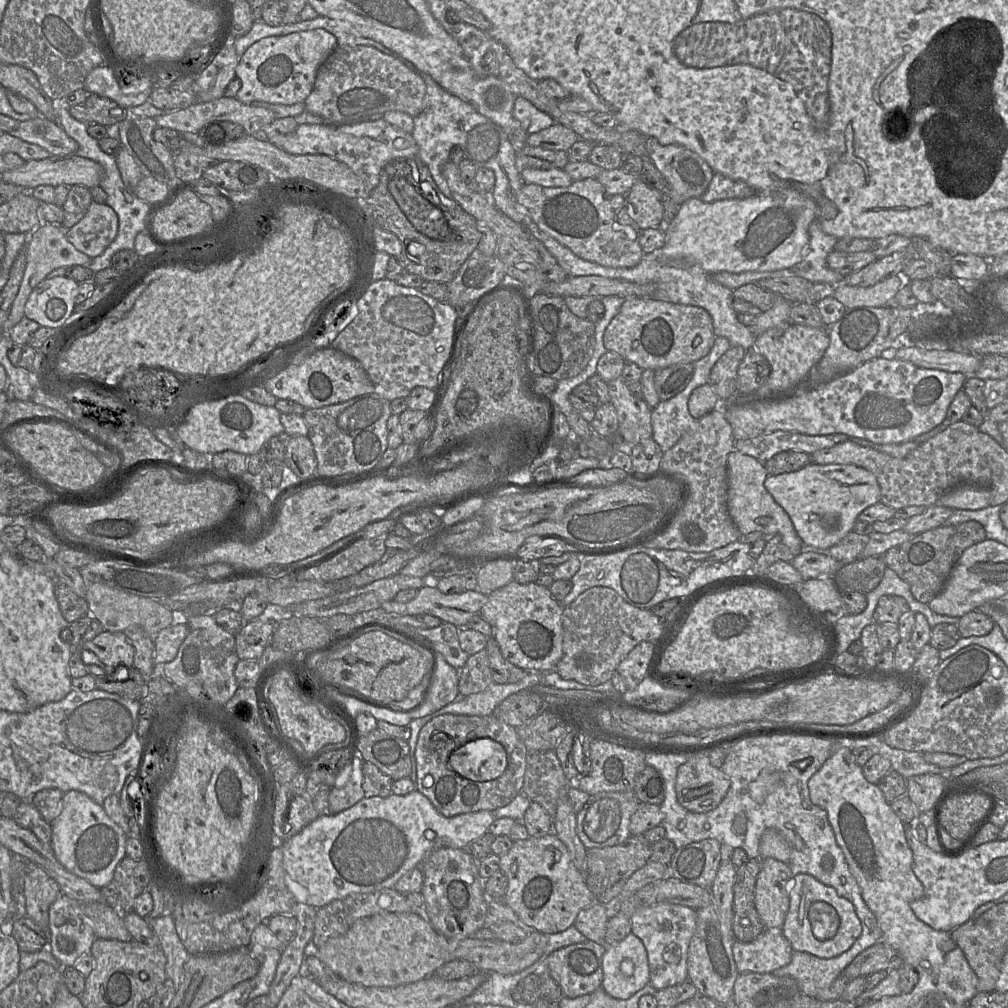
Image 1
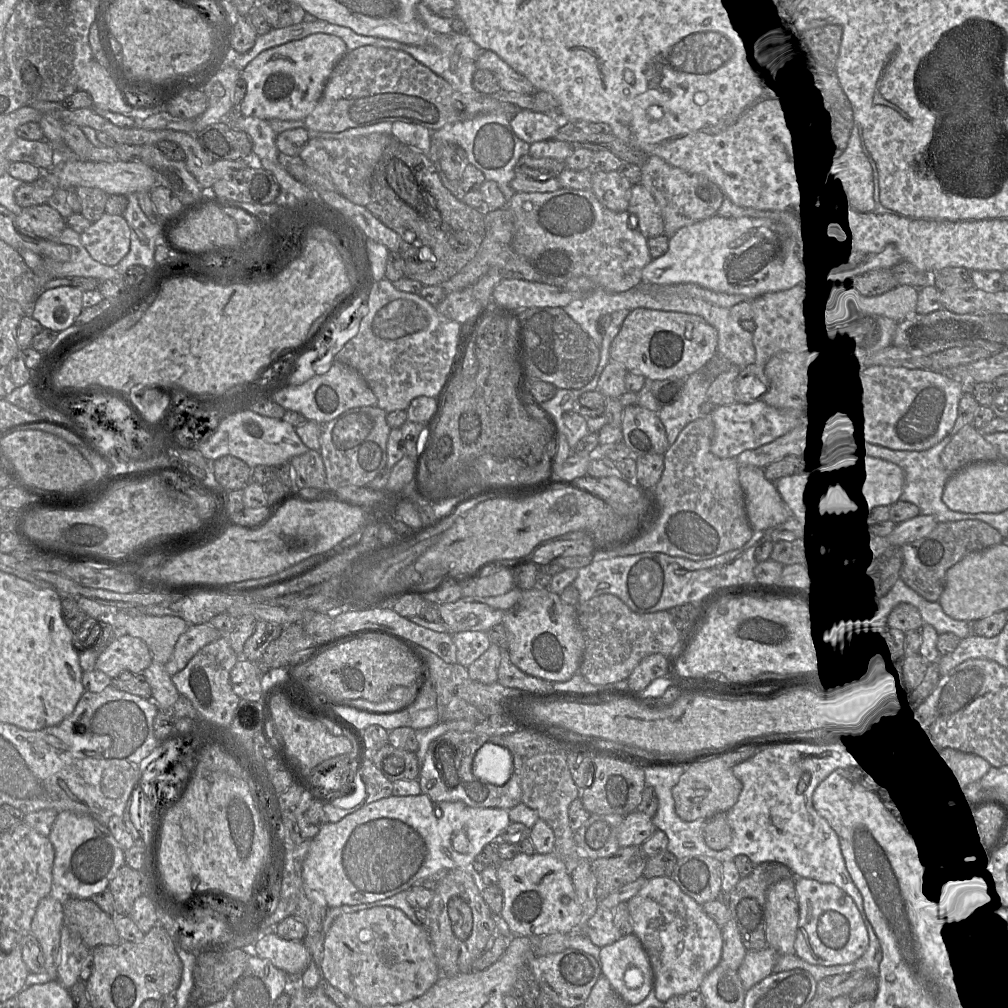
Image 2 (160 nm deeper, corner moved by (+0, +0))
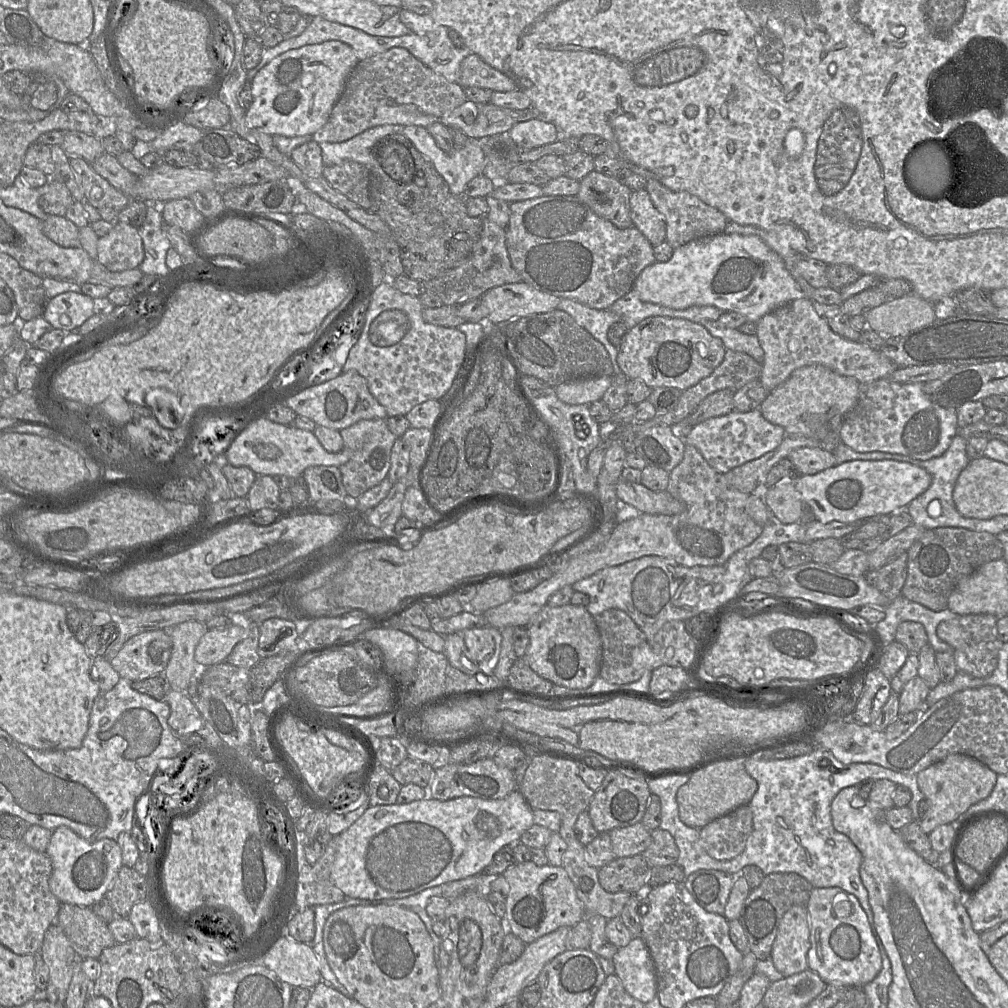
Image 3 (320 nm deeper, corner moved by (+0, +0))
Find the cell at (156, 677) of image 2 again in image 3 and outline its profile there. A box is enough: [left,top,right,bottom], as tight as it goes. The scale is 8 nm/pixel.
[163,690,206,735]

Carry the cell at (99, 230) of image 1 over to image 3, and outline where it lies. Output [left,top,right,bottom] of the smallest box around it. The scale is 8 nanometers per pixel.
[98,222,144,272]

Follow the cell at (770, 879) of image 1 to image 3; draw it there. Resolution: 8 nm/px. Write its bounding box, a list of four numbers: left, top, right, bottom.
[771,906,810,977]

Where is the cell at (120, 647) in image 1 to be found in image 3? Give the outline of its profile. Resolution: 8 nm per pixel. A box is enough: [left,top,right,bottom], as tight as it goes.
[110,631,172,682]

